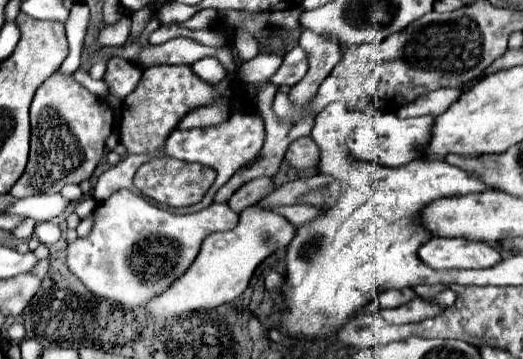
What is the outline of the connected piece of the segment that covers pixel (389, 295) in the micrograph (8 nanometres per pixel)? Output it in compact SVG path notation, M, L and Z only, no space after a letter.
M407 287L407 289L389 289L389 291L383 291L379 295L379 303L381 303L381 309L399 307L399 305L411 301L413 297L415 297L415 291L411 287Z

